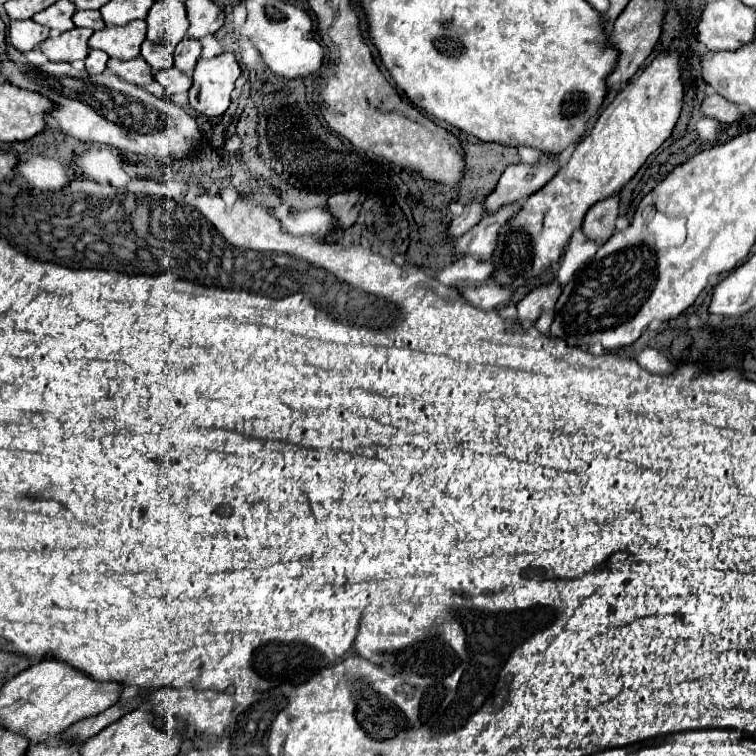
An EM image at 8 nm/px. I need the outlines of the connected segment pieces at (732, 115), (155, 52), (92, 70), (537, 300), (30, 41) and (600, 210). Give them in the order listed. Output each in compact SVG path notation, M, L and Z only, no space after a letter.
M712 93L712 95L704 97L704 101L700 105L700 111L702 111L702 115L712 117L712 119L716 119L720 123L734 123L740 117L736 105L722 99L718 93Z
M144 41L142 43L142 57L146 59L146 63L152 67L152 73L156 75L162 69L168 69L174 65L172 61L172 49L168 45L160 45L160 43L150 43Z
M90 51L88 57L86 57L86 71L90 75L98 75L106 69L106 61L108 61L108 55L102 53L102 51Z
M550 281L540 287L534 287L516 307L518 307L518 321L524 325L536 323L544 311L554 309L560 297L560 283Z
M32 19L26 21L10 21L10 41L18 51L32 51L48 37L48 27L38 25Z
M610 195L610 199L602 199L594 203L594 207L590 207L582 223L584 233L590 239L608 239L614 233L618 207L620 207L620 195Z

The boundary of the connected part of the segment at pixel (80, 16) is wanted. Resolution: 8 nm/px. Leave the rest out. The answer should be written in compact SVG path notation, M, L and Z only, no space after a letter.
M76 11L72 17L76 27L90 27L90 29L104 29L104 19L100 11Z

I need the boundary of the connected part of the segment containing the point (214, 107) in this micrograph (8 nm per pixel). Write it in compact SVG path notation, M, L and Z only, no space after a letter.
M222 53L212 59L198 59L194 67L194 83L190 89L190 107L196 113L216 117L230 107L234 81L240 75L240 65L234 53Z

